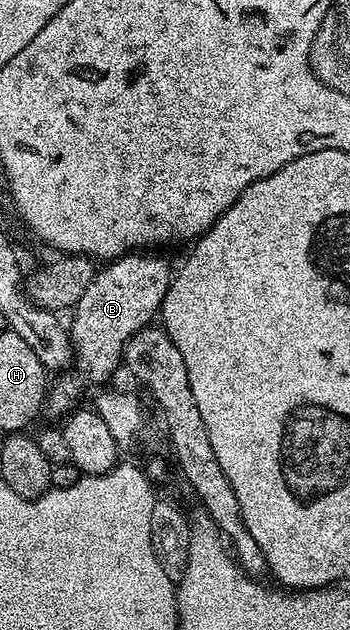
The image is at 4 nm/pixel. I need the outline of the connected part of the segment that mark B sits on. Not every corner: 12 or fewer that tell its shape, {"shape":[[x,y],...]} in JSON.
{"shape":[[156,254],[109,261],[68,324],[74,368],[46,393],[67,417],[107,385],[157,317],[174,272]]}

